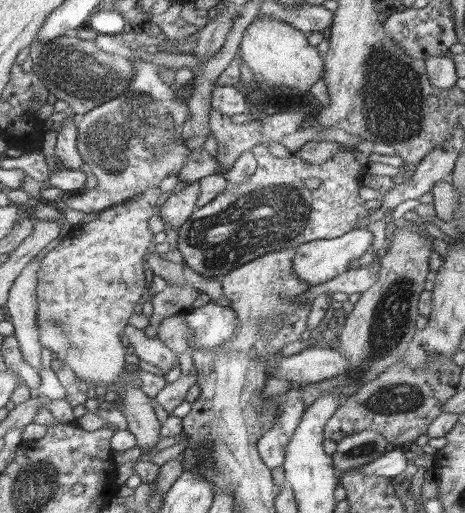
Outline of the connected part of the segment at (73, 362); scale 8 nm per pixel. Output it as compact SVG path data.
M152 187L142 194L110 207L99 213L99 217L88 223L83 223L67 234L64 239L52 249L41 261L37 270L37 314L35 323L39 329L39 343L42 348L57 354L57 359L63 361L66 367L77 376L77 380L105 385L109 388L109 404L117 406L125 415L128 429L137 438L137 447L143 454L151 453L151 449L159 442L159 427L153 413L151 399L138 386L125 383L119 377L123 373L125 355L123 355L123 341L121 333L127 327L129 317L133 315L135 305L141 299L141 293L147 287L145 279L145 261L143 255L153 241L153 233L149 231L147 219L157 213L157 199L161 195L161 188Z

